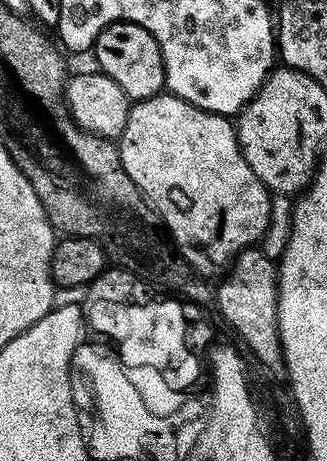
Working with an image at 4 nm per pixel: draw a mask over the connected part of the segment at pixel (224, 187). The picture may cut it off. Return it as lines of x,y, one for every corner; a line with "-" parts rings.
160,93
148,99
132,102
127,124
119,135
117,146
121,157
121,165
125,165
125,173
129,173
133,185
137,185
137,189
141,189
141,193
147,198
151,208
158,213
172,244
177,248
179,254
183,256
186,263
192,267
196,275
212,277
211,275
220,274
219,276
222,276
234,263
241,251
247,247
256,246
267,232
273,206
272,192
267,190
267,186
257,177
257,173
253,173
253,169
249,169
249,161
245,161
245,157
241,153
241,145
237,141
234,122
228,116
214,115
201,110
197,105
193,105
181,97
170,93

